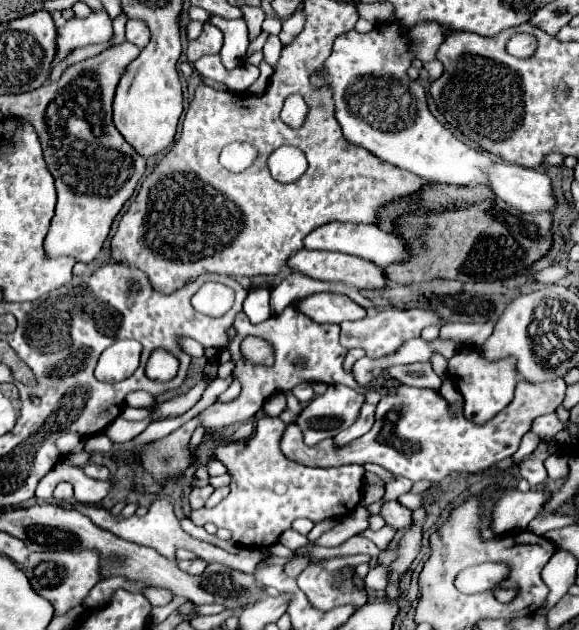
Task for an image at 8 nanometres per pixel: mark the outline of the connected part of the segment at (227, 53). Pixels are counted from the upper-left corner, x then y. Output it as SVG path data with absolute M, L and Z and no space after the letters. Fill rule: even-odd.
M213 16L209 20L211 24L215 24L219 30L223 30L225 34L225 44L219 52L221 56L221 64L231 70L235 66L239 66L243 62L245 50L249 46L249 38L247 38L247 24L243 18L237 20L223 20L219 16Z

